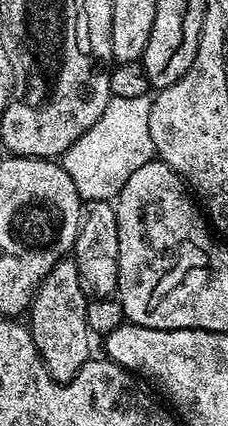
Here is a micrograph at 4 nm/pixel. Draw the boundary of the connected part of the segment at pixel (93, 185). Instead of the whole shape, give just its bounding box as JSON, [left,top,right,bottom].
[62,96,154,200]

